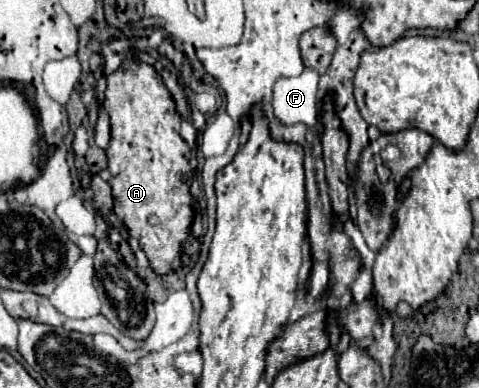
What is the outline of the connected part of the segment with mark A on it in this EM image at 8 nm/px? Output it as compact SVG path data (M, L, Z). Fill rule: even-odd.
M128 56L120 68L112 74L106 76L108 88L106 88L106 100L104 100L104 110L108 110L110 116L110 144L106 150L108 156L108 170L110 170L110 180L108 184L112 186L112 196L114 196L114 212L122 220L124 228L128 230L128 236L138 238L142 250L146 252L154 272L166 274L170 268L176 268L180 264L180 256L188 244L190 238L190 224L192 224L192 196L190 196L190 182L194 178L188 156L190 148L188 144L180 138L180 114L174 108L174 100L168 94L160 74L140 62L134 56ZM156 216L158 222L150 224L148 218Z

